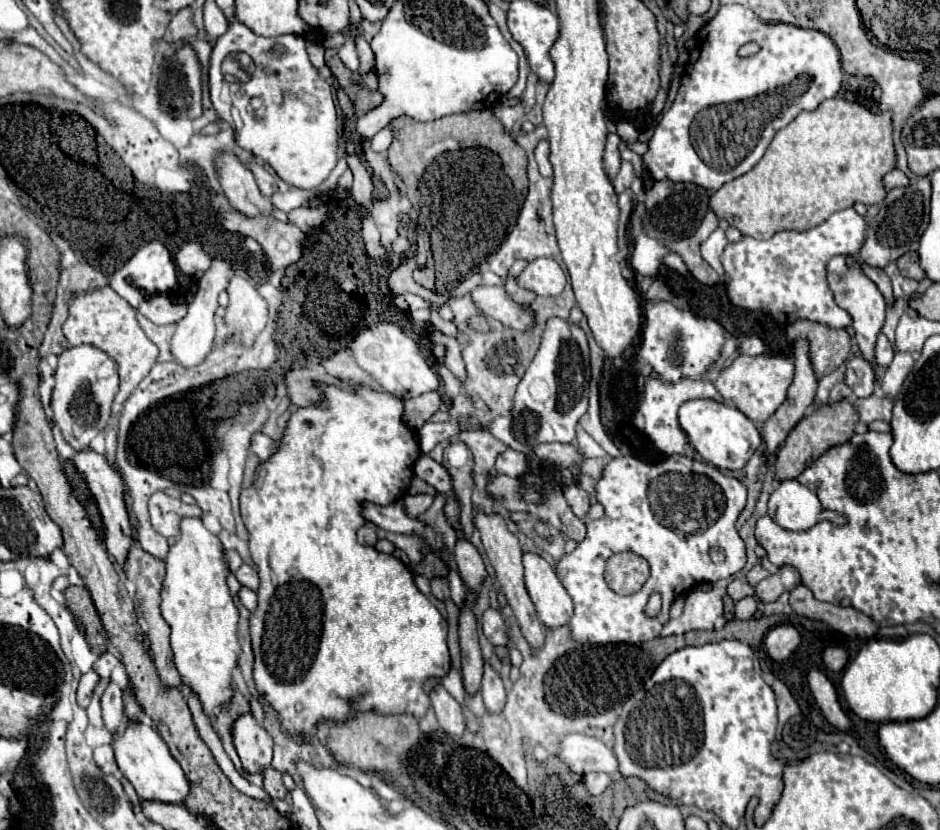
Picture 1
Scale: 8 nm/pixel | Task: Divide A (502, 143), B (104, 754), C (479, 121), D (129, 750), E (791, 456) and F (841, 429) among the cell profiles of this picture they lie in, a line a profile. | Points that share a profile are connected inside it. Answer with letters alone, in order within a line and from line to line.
A C
B
D
E F

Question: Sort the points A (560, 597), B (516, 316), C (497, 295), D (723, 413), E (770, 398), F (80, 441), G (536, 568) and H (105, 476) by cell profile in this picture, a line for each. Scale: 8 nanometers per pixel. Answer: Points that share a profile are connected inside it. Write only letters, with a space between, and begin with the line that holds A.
A G
B C
D
E
F
H

